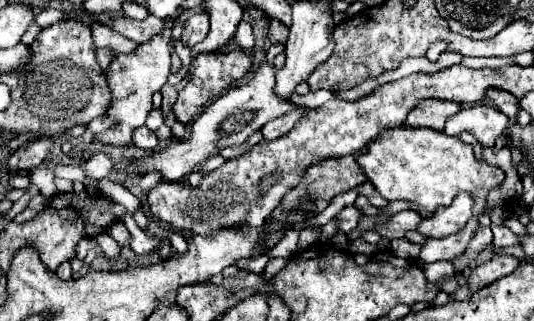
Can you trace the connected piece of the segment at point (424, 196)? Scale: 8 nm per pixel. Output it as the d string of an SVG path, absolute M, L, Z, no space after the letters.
M392 128L372 140L368 152L362 154L358 162L374 188L388 202L406 200L428 212L434 212L436 206L452 204L460 192L470 192L474 198L474 216L480 216L488 210L490 220L498 226L504 226L504 222L514 216L514 212L506 208L506 202L496 204L494 208L488 208L486 202L488 192L502 186L506 178L504 170L478 160L472 146L460 142L458 136L446 136L444 132L434 132L430 128Z

